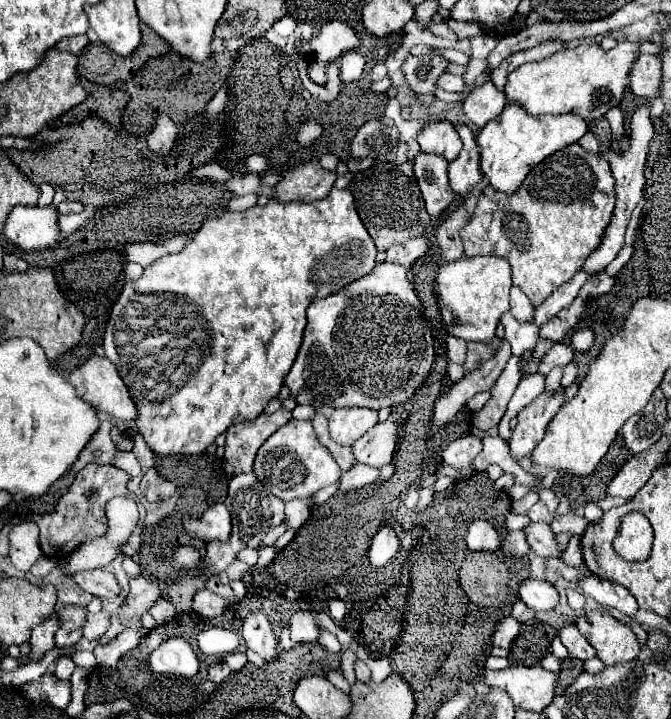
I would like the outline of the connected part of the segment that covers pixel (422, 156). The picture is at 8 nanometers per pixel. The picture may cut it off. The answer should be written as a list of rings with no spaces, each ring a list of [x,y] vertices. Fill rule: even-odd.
[[[420,151],[414,157],[414,175],[426,201],[428,215],[438,217],[454,199],[448,185],[448,161],[442,159],[442,155]]]

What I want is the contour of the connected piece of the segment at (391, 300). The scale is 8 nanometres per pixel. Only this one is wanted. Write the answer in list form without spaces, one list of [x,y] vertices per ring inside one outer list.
[[[382,263],[362,279],[346,285],[342,291],[316,299],[308,307],[308,325],[296,361],[284,379],[290,397],[298,405],[332,405],[332,407],[396,407],[406,403],[424,383],[434,361],[434,339],[424,317],[422,303],[406,279],[406,271],[394,263]]]

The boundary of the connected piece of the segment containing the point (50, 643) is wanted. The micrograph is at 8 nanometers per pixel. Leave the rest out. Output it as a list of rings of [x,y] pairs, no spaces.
[[[48,617],[44,623],[40,623],[34,631],[32,631],[32,659],[40,659],[48,649],[54,647],[54,633],[60,627],[60,619],[58,617]]]

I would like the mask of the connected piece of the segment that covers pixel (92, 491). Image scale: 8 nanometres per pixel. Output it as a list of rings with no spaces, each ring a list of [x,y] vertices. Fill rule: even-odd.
[[[90,463],[86,465],[82,471],[78,471],[74,483],[70,485],[68,493],[62,495],[58,499],[58,503],[54,505],[54,511],[52,513],[46,513],[46,515],[36,515],[34,517],[34,523],[40,527],[40,547],[44,551],[46,557],[52,557],[52,559],[60,559],[60,557],[66,557],[70,555],[78,545],[82,545],[84,541],[90,541],[103,536],[108,531],[107,518],[105,514],[105,506],[112,497],[116,495],[128,495],[128,485],[130,481],[130,475],[124,473],[122,469],[118,469],[116,465],[98,465],[98,463]]]

